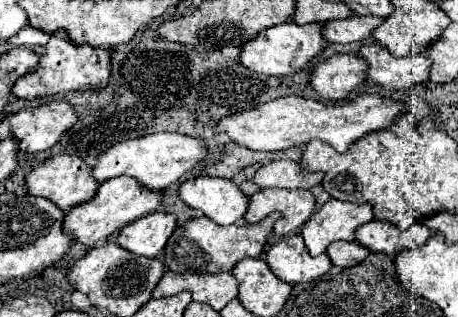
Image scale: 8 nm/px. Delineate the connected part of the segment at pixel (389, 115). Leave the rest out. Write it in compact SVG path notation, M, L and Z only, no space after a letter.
M357 95L347 103L337 103L337 105L325 105L315 99L303 99L303 97L279 97L275 101L267 101L263 105L257 105L255 109L247 109L229 117L223 117L217 121L215 129L221 133L227 133L227 137L251 151L281 151L289 147L299 147L307 145L311 139L321 139L333 145L339 153L345 153L349 145L363 135L371 131L385 129L395 121L399 113L405 111L403 106L413 106L413 113L419 117L431 117L431 107L423 103L421 99L410 97L409 103L399 103L393 99L381 99L379 95Z

